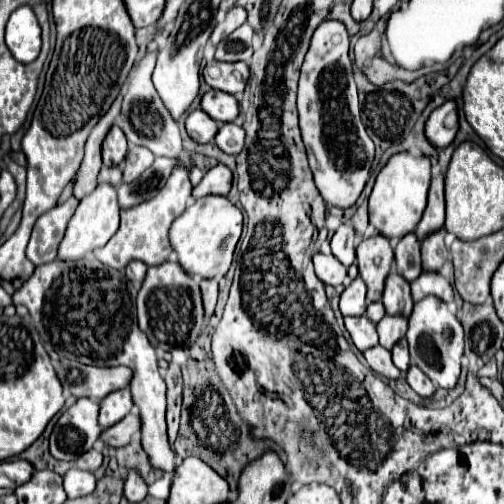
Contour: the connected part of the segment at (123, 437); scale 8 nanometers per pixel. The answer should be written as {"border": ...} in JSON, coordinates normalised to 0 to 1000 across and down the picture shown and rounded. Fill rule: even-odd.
{"border":[[[262,810],[262,817],[258,817],[250,829],[242,829],[234,841],[226,841],[226,845],[202,853],[198,873],[202,873],[206,881],[214,881],[218,889],[250,885],[250,881],[258,881],[262,865],[278,853],[278,845],[282,845],[278,821],[274,821],[270,810]]]}

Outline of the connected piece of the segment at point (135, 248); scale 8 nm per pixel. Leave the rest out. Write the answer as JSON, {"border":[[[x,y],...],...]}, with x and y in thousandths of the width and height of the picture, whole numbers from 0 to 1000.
{"border":[[[365,329],[345,333],[341,349],[333,353],[329,369],[298,397],[238,417],[238,452],[218,472],[218,480],[206,492],[190,492],[183,504],[210,528],[226,528],[230,536],[242,536],[258,516],[282,516],[294,528],[310,528],[329,520],[329,512],[341,500],[341,488],[333,480],[333,452],[337,444],[369,417],[369,405],[377,397],[381,365],[373,357],[373,337]]]}

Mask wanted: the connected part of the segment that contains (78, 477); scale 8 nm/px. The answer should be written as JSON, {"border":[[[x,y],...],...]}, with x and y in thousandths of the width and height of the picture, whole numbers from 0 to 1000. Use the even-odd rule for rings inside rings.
{"border":[[[139,929],[127,940],[127,972],[135,988],[155,988],[187,976],[190,968],[190,944],[183,937],[167,937],[155,929]]]}

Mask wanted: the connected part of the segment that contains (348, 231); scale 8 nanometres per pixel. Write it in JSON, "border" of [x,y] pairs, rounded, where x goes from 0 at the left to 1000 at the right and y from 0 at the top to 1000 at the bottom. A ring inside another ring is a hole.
{"border":[[[679,444],[655,476],[659,504],[690,532],[706,512],[706,484],[702,484],[702,452],[694,444]]]}

